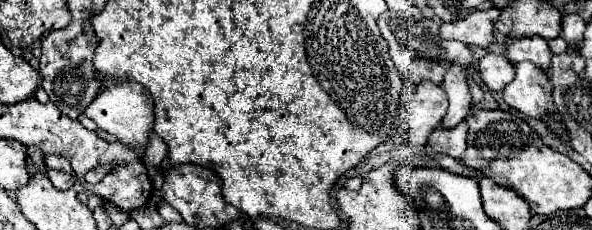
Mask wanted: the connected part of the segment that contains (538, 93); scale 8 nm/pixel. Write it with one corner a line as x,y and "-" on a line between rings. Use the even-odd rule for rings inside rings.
521,62
515,66
515,80
503,90
503,100
511,108
523,112
527,118
545,122
549,116
553,116
557,122
561,122
565,134
569,134
553,104
551,92
553,88
549,76
543,74
543,70
537,64

